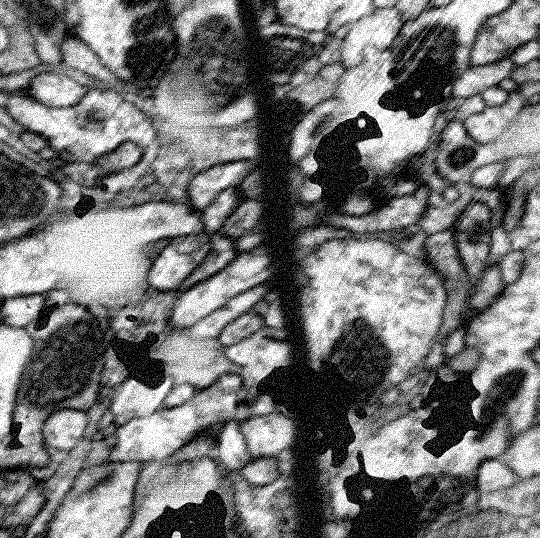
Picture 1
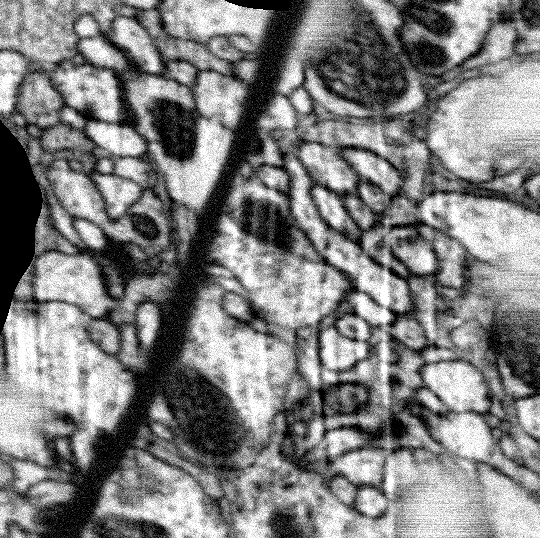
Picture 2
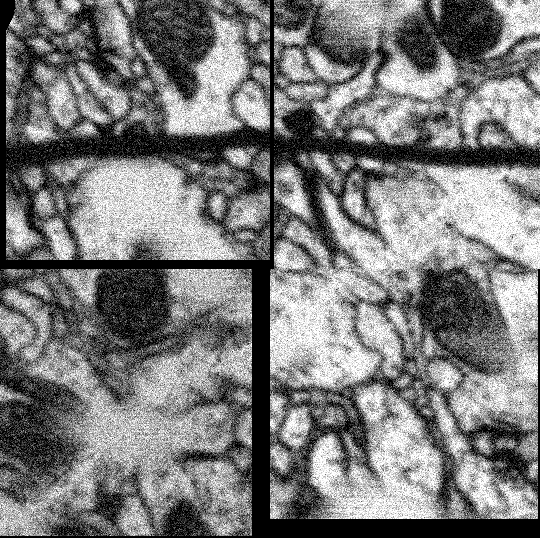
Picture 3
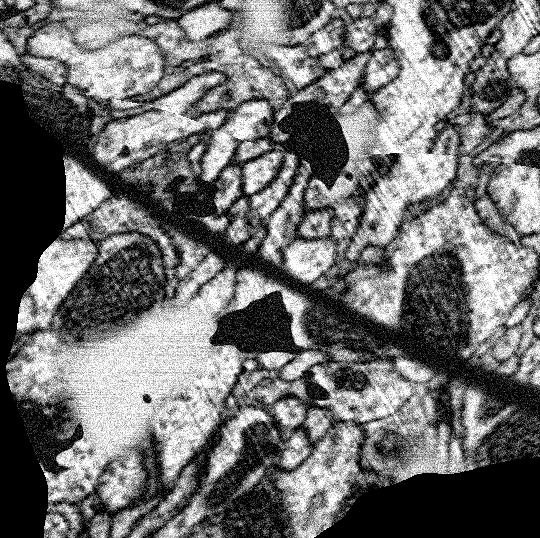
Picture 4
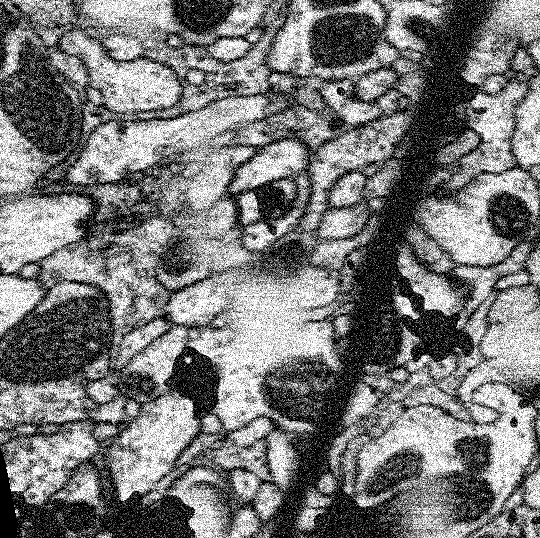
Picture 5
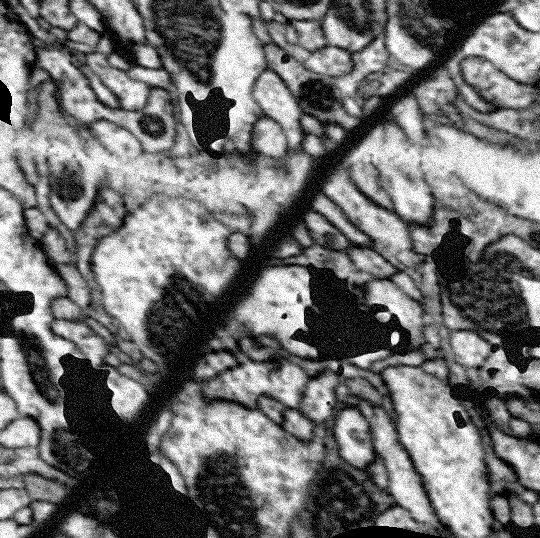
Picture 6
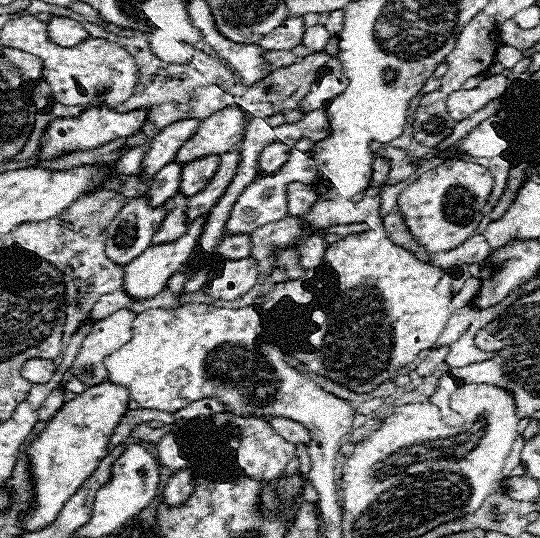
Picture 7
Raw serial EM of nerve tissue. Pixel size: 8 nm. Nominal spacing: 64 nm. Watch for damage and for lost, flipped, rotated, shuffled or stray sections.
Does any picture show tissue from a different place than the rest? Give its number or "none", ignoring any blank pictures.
none

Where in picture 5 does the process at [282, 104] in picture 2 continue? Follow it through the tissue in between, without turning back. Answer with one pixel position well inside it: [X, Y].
[389, 103]

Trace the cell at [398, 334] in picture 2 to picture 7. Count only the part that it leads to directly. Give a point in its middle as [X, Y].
[110, 304]

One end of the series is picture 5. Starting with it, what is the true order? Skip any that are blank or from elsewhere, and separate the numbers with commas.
5, 4, 7, 3, 6, 1, 2

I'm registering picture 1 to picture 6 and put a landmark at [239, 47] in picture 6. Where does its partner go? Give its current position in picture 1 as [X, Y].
[367, 75]

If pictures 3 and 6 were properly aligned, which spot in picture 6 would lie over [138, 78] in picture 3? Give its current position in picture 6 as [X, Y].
[154, 74]

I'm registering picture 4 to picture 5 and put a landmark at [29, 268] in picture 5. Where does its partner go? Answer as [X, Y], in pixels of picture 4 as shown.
[69, 234]

